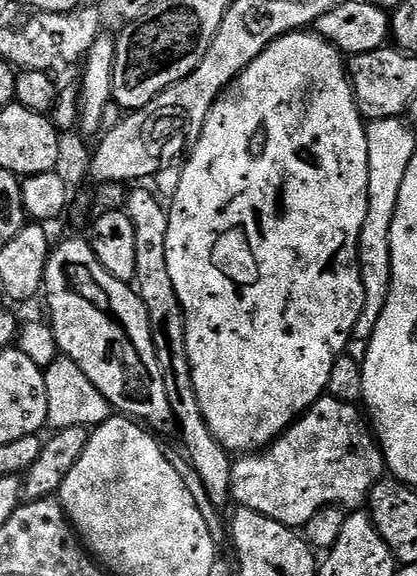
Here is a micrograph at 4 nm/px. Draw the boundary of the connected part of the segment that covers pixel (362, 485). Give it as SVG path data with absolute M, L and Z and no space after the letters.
M322 395L316 403L309 406L272 445L238 456L232 464L232 500L237 500L236 504L242 509L259 511L259 515L267 515L267 519L275 519L275 523L283 523L289 529L296 530L304 527L307 519L315 515L315 511L329 505L364 506L375 483L387 473L385 456L382 455L381 447L362 410L357 405L348 405L328 395Z

